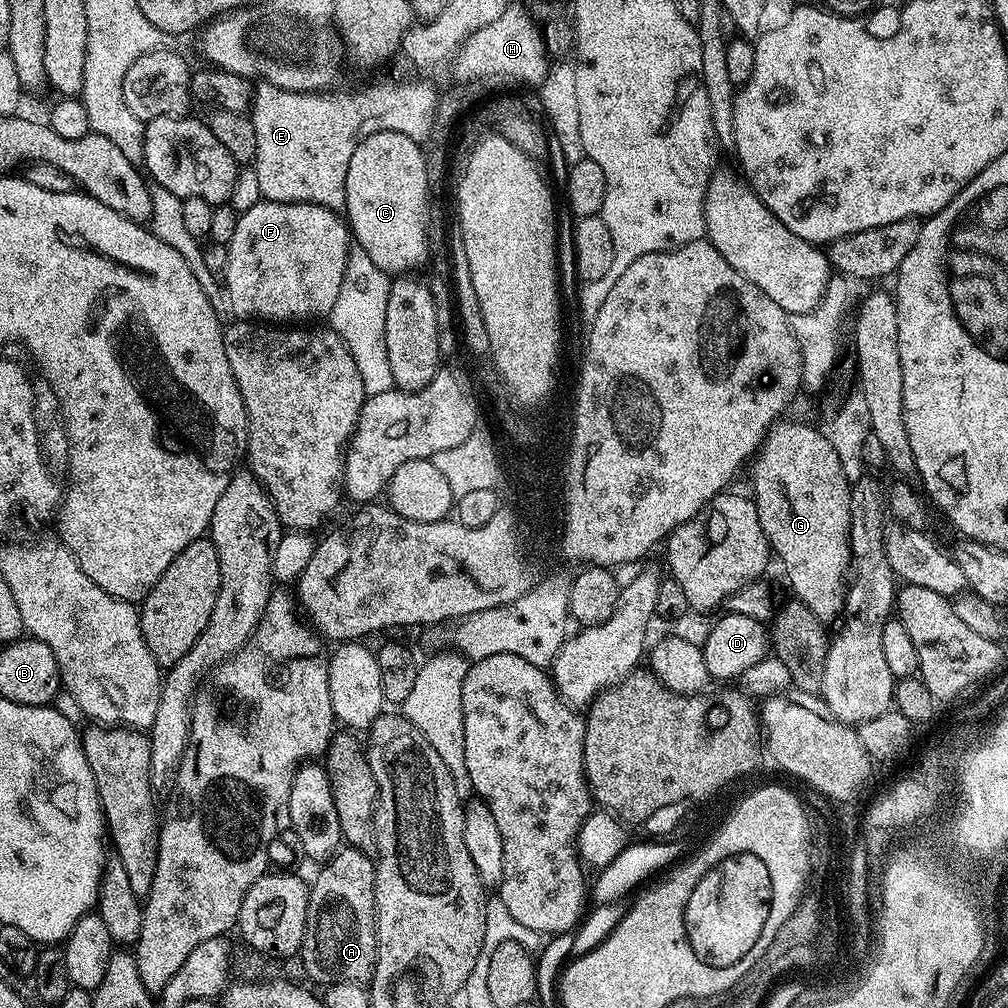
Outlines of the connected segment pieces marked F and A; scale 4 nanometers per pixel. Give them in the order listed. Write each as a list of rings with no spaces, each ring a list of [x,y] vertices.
[[[266,199],[250,206],[250,210],[239,213],[234,238],[230,238],[227,245],[226,270],[222,277],[232,307],[231,315],[253,322],[271,322],[276,326],[316,322],[319,316],[331,317],[350,247],[350,230],[341,217],[339,220],[336,216],[339,215],[333,209],[317,204],[287,204]]]
[[[344,846],[321,868],[324,869],[317,874],[316,881],[311,881],[308,890],[306,930],[298,960],[304,963],[304,972],[313,980],[313,985],[364,984],[371,981],[376,968],[376,866],[373,857]]]

